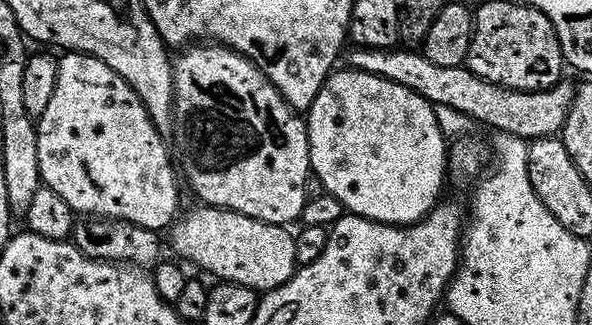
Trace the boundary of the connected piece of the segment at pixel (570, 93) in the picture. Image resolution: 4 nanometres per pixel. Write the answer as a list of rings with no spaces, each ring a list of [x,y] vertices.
[[[362,48],[352,50],[348,66],[352,70],[369,72],[381,76],[391,83],[397,83],[411,91],[418,91],[429,102],[440,108],[451,107],[461,113],[472,115],[499,131],[507,131],[508,136],[518,137],[524,141],[546,139],[560,134],[559,130],[568,126],[571,106],[575,100],[576,84],[568,81],[549,91],[508,91],[487,79],[474,75],[470,68],[463,65],[456,67],[439,67],[424,54],[396,49]]]

